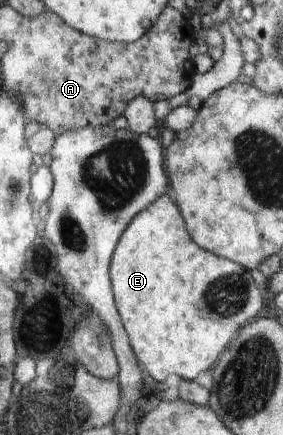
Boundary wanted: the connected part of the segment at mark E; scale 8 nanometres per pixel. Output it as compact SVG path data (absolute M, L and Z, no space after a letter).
M167 194L160 196L153 202L153 206L149 206L149 210L137 214L137 222L133 222L133 226L129 226L129 230L125 230L125 238L121 238L121 246L117 246L117 254L113 254L113 290L117 290L116 306L117 310L121 306L120 319L124 323L124 329L128 334L128 341L133 349L133 354L135 354L145 374L151 376L158 383L164 382L166 378L171 376L181 377L186 381L193 381L195 376L199 376L201 372L209 370L217 362L219 352L233 340L233 336L237 334L237 330L241 326L245 326L249 320L253 320L253 316L259 316L259 312L263 308L261 292L259 292L257 283L251 278L251 274L247 272L247 269L242 267L240 263L233 262L228 258L201 250L191 240L179 208L175 206L175 202Z

